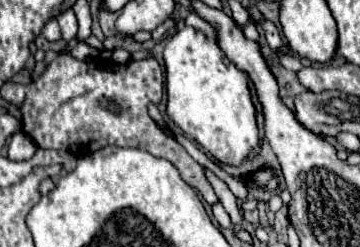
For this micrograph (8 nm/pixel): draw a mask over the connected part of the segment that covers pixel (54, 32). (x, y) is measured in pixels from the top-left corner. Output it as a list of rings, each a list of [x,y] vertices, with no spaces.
[[[49,19],[41,33],[43,33],[43,37],[47,41],[59,41],[61,39],[61,31],[59,31],[59,25],[57,25],[57,19]]]

